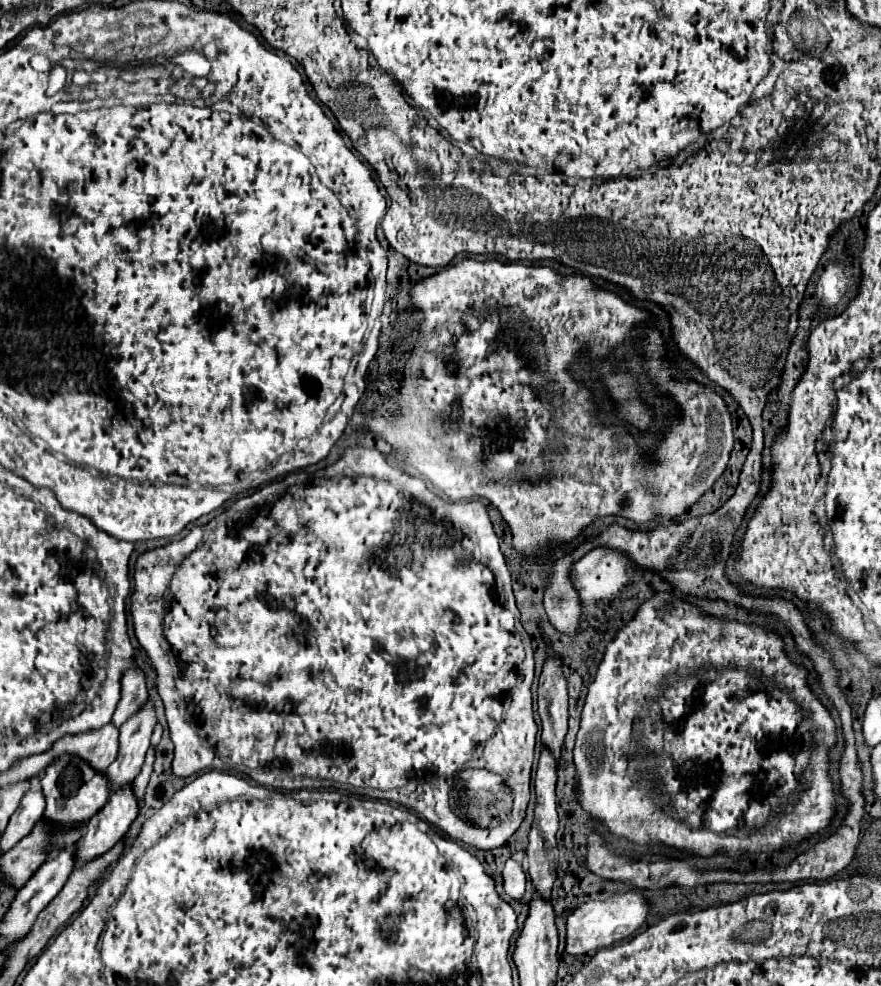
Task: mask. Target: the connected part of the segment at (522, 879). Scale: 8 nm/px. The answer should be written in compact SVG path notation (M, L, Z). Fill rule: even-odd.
M512 858L506 862L504 866L504 890L510 898L514 900L520 900L524 896L524 886L526 886L526 874L522 870L522 864L514 862Z

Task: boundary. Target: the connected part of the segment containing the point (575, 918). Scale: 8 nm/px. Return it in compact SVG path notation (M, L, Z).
M634 890L626 894L614 894L606 900L590 900L580 904L566 920L566 948L564 952L570 956L580 956L590 950L602 950L608 948L636 932L638 926L644 924L648 914L646 900Z

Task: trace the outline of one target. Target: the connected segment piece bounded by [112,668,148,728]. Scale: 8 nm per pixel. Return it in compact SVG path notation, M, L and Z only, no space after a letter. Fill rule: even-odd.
M142 668L126 670L122 676L122 698L120 698L118 708L114 712L112 724L116 728L120 728L122 722L126 722L126 718L134 716L144 706L146 700L148 700L148 692L146 692Z

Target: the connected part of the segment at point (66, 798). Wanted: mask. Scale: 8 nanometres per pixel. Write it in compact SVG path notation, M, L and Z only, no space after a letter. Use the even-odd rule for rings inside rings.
M62 756L52 766L46 768L42 776L42 792L46 796L46 810L44 820L50 822L54 828L74 828L84 826L102 806L108 802L110 790L104 774L94 772L86 762L76 756Z

